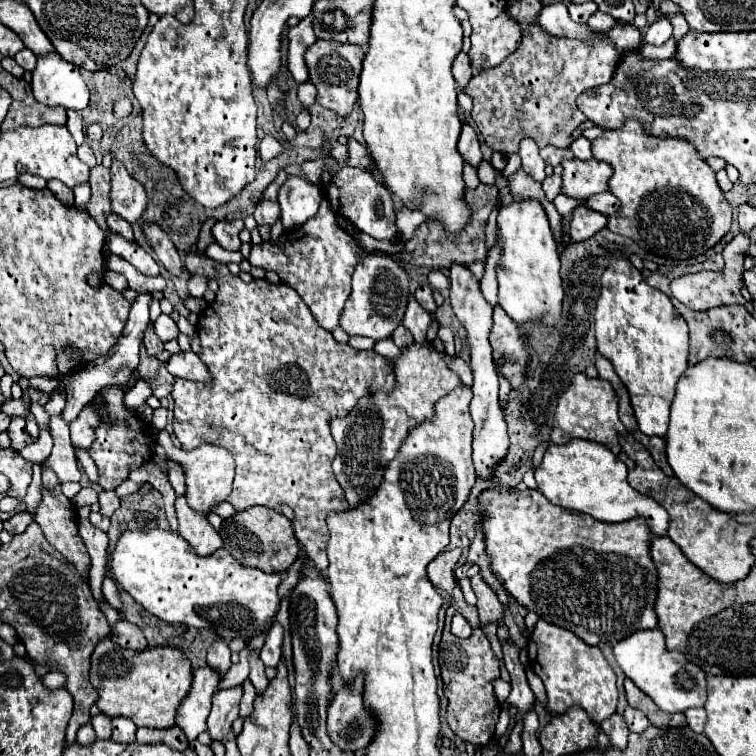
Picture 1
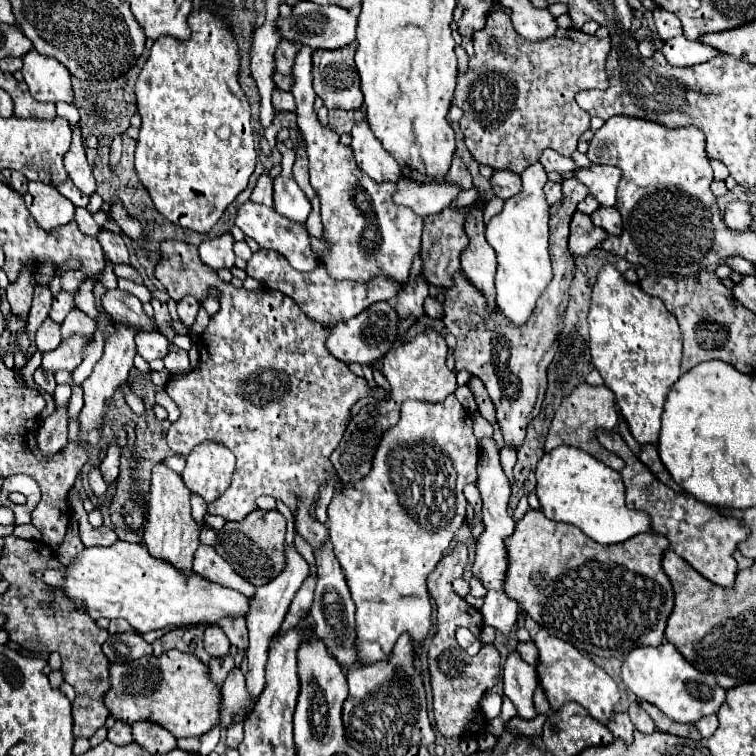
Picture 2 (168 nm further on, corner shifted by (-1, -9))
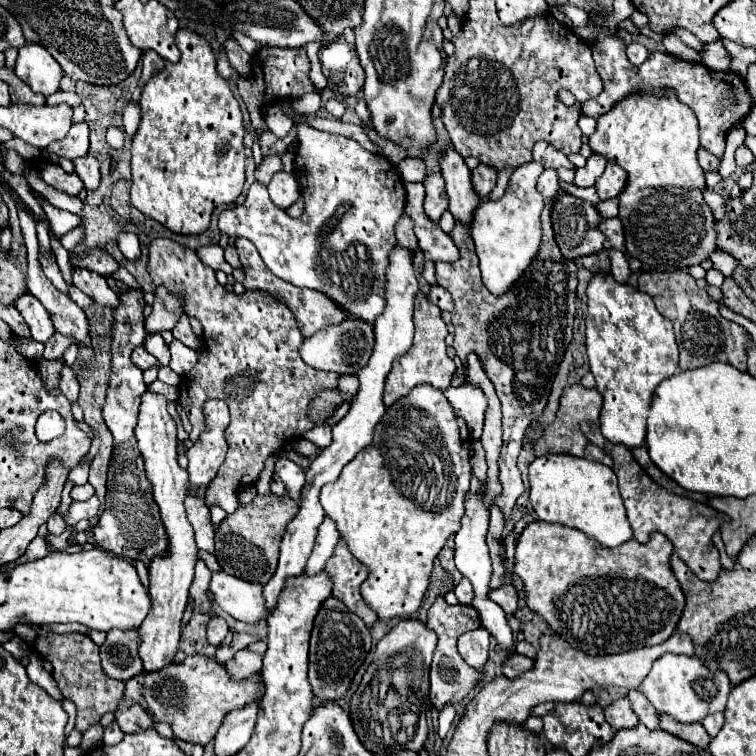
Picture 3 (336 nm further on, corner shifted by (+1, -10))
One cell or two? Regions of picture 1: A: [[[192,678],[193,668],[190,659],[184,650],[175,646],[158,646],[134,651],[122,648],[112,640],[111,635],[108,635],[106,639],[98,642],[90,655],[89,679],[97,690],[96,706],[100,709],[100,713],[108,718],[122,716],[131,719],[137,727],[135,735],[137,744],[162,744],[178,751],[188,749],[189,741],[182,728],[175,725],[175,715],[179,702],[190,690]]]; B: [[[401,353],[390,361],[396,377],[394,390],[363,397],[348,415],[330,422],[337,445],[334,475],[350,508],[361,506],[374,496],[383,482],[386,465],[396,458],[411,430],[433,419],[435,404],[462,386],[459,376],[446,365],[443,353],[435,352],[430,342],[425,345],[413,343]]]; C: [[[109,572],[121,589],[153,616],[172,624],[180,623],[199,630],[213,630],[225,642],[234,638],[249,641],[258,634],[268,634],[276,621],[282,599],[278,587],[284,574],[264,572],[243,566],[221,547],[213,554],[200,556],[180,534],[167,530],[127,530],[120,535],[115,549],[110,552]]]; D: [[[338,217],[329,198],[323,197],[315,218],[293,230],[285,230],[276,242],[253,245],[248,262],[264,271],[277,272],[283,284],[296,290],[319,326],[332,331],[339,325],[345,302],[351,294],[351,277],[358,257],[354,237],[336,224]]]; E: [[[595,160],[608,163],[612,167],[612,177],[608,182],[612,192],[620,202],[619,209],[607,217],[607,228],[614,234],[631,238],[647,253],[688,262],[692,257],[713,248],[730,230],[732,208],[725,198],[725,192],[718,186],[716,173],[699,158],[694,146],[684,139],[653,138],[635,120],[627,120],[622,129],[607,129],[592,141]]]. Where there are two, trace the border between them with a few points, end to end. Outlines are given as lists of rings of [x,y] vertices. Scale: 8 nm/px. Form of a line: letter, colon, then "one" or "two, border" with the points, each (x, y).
A: two, border (174, 725), (161, 728), (145, 726), (137, 728)
B: one
C: one
D: one
E: one

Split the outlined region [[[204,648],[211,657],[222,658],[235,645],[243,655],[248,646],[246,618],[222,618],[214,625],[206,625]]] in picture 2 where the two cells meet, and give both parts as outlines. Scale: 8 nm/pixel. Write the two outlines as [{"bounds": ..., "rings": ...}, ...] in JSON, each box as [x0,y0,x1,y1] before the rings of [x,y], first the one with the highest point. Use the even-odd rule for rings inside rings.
[{"bounds":[214,618,248,655],"rings":[[[222,618],[214,626],[219,626],[229,638],[229,642],[235,645],[237,650],[241,651],[243,655],[246,654],[248,646],[246,618]]]},{"bounds":[204,625,232,658],"rings":[[[206,625],[204,631],[204,648],[211,657],[222,658],[229,654],[232,643],[219,626]]]}]

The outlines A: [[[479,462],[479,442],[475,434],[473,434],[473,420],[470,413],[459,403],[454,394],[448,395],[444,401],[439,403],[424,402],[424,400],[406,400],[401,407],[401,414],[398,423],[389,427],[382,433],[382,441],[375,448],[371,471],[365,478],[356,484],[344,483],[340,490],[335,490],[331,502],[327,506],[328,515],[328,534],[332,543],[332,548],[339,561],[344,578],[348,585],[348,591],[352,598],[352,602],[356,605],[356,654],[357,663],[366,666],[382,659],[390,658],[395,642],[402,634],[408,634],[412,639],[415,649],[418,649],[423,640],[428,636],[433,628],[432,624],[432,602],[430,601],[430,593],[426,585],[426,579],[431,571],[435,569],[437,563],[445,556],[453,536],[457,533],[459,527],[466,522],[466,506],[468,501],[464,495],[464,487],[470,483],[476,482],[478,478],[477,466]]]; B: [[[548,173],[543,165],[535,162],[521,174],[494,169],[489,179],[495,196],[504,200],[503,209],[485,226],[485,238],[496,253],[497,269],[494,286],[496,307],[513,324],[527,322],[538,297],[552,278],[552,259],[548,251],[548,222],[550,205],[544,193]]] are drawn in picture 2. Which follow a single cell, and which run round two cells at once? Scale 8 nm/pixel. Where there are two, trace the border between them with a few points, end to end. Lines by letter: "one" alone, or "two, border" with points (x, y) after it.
A: one
B: two, border (520, 174), (520, 190), (504, 200)

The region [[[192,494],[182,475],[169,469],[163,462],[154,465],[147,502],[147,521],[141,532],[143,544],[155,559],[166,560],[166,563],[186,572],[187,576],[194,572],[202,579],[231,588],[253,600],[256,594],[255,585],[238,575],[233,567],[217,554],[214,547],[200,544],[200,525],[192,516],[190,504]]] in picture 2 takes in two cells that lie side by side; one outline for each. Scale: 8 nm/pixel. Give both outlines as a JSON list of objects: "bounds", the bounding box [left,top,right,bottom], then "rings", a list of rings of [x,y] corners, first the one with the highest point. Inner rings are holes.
[{"bounds":[141,463,200,576],"rings":[[[157,463],[152,470],[147,502],[147,521],[141,532],[143,544],[155,559],[166,560],[190,576],[194,558],[200,547],[200,525],[192,516],[190,499],[193,492],[183,481],[182,475],[172,471],[165,463]]]},{"bounds":[193,544,256,600],"rings":[[[200,544],[195,553],[193,572],[209,582],[233,589],[247,596],[247,599],[253,600],[256,594],[255,585],[238,575],[233,567],[217,554],[214,547]]]}]

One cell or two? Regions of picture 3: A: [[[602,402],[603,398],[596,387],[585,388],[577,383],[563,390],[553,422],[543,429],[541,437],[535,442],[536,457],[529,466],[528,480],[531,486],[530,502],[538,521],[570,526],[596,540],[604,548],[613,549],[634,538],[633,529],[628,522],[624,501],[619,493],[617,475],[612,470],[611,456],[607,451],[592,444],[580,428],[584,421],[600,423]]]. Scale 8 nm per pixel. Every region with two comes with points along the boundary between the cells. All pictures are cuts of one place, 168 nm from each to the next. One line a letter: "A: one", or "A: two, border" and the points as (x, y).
A: two, border (536, 457), (548, 453), (570, 453), (589, 460), (600, 461), (611, 467)

